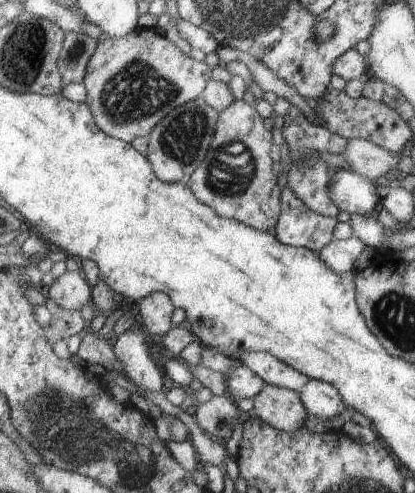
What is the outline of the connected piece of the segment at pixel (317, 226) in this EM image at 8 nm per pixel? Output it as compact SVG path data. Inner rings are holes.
M284 182L282 213L276 226L279 242L292 247L321 251L335 238L339 219L313 212Z

